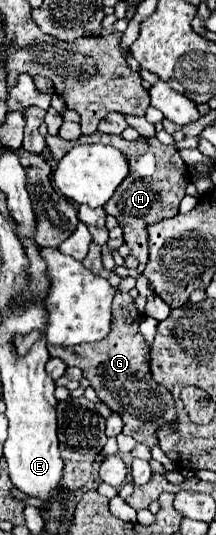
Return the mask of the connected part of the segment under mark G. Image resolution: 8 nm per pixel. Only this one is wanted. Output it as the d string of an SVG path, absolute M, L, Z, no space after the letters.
M117 294L115 296L115 318L113 328L107 334L105 340L93 342L93 344L79 344L75 348L59 348L59 346L47 346L51 356L61 358L67 366L77 366L83 370L85 378L91 382L91 386L97 390L97 396L101 402L105 402L111 412L119 412L123 416L123 434L133 436L137 442L143 442L145 446L157 444L155 432L161 426L173 426L177 412L171 398L171 392L163 386L159 386L149 372L147 366L147 346L139 332L141 314L135 308L135 302L129 294Z

